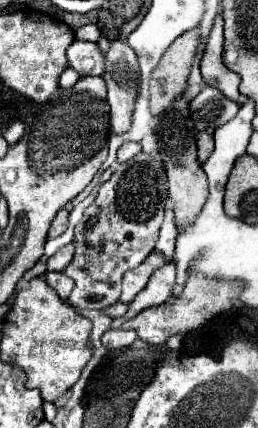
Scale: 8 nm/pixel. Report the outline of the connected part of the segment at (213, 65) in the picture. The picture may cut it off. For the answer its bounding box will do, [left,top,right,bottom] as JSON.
[201,17,239,101]

